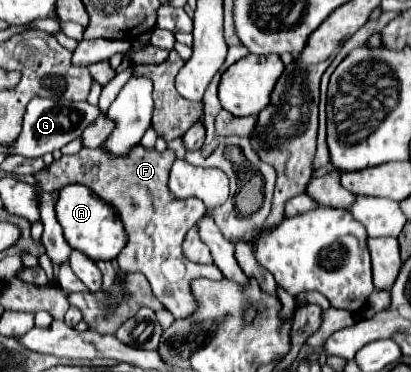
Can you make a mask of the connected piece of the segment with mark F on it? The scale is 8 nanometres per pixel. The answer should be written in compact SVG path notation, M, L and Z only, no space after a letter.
M136 145L136 149L132 149L132 153L128 153L128 157L112 157L112 153L104 153L104 147L96 147L96 149L82 149L76 155L62 155L58 161L52 161L52 165L46 165L40 173L34 173L34 177L36 177L38 189L42 189L46 193L54 193L58 189L64 189L66 185L78 183L78 185L86 185L98 197L102 197L106 203L114 205L114 209L120 215L124 229L128 233L128 245L116 257L120 269L124 273L140 271L142 275L146 275L156 299L176 319L180 319L180 317L188 317L196 309L196 301L190 293L190 281L196 277L222 279L224 275L220 273L220 269L216 269L216 265L196 265L182 255L182 249L180 249L182 239L188 233L188 229L192 228L192 225L202 217L204 203L196 198L178 200L172 197L172 193L168 189L168 173L170 173L174 161L176 161L176 153L172 149L164 149L160 153L156 147L146 149L144 145Z

